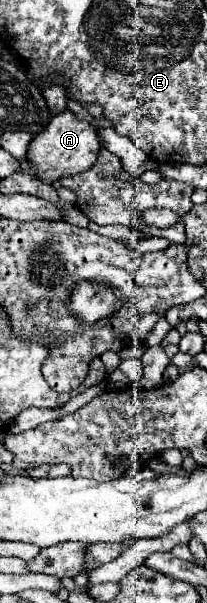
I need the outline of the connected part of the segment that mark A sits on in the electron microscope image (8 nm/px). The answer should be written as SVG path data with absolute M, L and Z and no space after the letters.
M65 110L53 116L51 122L45 126L45 130L41 130L41 134L33 136L29 144L27 162L35 170L35 178L43 180L45 184L53 184L55 180L61 180L65 176L73 176L73 174L89 170L93 162L97 160L99 148L101 146L99 146L97 130L85 120L77 120L73 112Z

